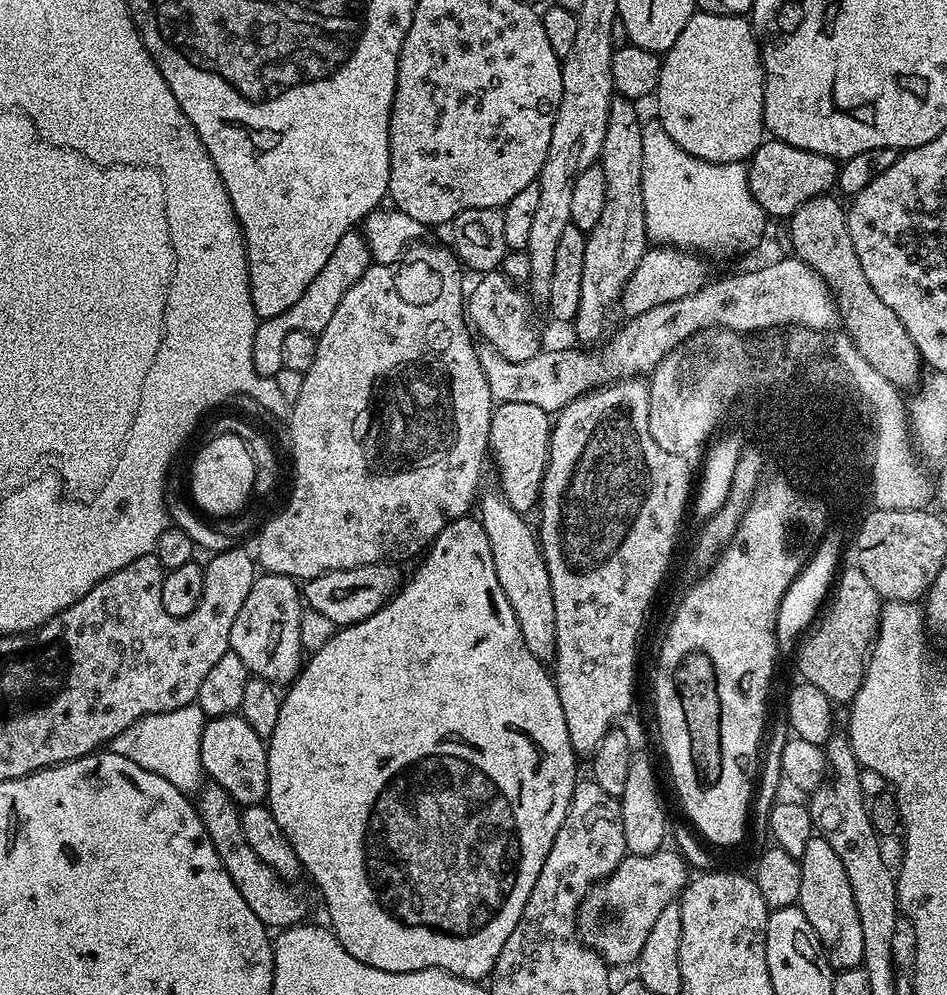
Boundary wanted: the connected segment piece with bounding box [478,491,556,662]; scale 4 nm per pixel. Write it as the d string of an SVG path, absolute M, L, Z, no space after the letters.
M495 491L479 497L478 519L486 530L486 538L492 551L492 565L498 574L498 582L502 582L502 590L510 602L510 610L514 610L514 618L518 618L518 626L530 654L534 654L541 662L548 662L556 655L556 623L554 622L554 594L550 590L550 574L546 570L544 555L540 553L540 541L537 533L527 524L521 513L513 510L503 496Z

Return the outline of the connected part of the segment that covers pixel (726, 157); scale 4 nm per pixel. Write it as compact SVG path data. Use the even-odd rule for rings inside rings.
M697 11L696 15L690 18L690 22L686 22L686 30L682 30L682 34L678 34L678 42L674 42L674 46L670 46L670 50L663 53L660 65L660 81L654 93L655 100L656 112L660 115L657 116L658 123L666 130L666 134L670 134L670 138L674 138L674 142L678 142L678 146L682 146L682 150L715 164L734 164L747 161L755 152L756 147L763 144L766 139L764 127L764 61L760 59L760 45L751 19L744 16L723 16L713 12Z

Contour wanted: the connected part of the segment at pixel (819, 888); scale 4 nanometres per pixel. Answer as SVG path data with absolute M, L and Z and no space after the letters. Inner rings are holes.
M813 835L810 842L806 842L806 850L799 856L800 873L802 874L802 890L798 907L810 918L810 926L814 926L814 935L820 939L824 953L828 955L828 963L833 969L858 968L864 962L864 943L862 942L862 922L858 918L858 906L854 906L854 894L850 890L850 878L846 878L846 870L842 870L842 858L834 854L834 846L826 842L824 837Z

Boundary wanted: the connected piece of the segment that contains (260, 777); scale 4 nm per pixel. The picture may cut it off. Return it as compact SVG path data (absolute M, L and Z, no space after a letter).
M213 716L205 723L200 739L200 767L213 783L222 786L231 794L237 805L264 804L267 801L268 749L262 737L250 730L250 722L246 722L243 716Z

